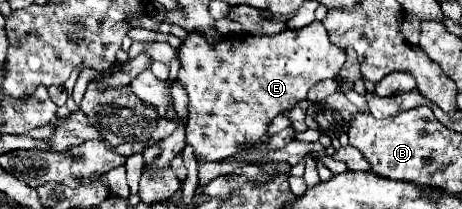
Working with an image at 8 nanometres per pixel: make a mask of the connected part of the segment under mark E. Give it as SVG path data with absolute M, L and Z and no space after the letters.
M315 21L303 29L291 31L283 29L277 35L271 37L223 37L219 41L207 41L205 35L193 35L193 39L185 39L179 51L181 69L177 81L183 85L183 89L189 95L189 121L187 121L187 143L193 145L195 155L201 163L207 161L219 161L229 155L235 155L241 151L247 143L259 141L267 133L267 123L291 109L297 101L305 99L307 89L321 81L321 79L333 79L339 69L345 63L345 51L335 47L321 21Z

